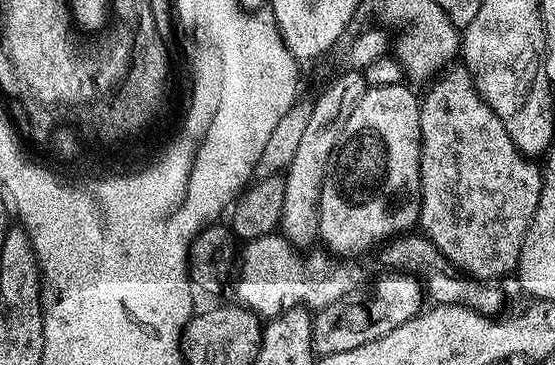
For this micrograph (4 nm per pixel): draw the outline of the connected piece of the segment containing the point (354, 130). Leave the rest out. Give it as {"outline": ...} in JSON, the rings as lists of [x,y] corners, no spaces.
{"outline":[[[402,84],[400,86],[384,86],[383,88],[375,88],[374,86],[368,87],[365,91],[365,95],[359,100],[359,104],[355,104],[355,108],[351,112],[351,116],[347,120],[347,124],[343,128],[343,132],[339,136],[337,141],[337,146],[333,149],[333,161],[329,164],[329,170],[325,173],[325,179],[323,180],[323,188],[321,189],[321,203],[319,204],[319,242],[328,253],[336,256],[341,260],[353,260],[356,254],[365,254],[369,249],[374,246],[374,248],[380,247],[382,244],[389,241],[390,238],[396,238],[399,234],[404,234],[406,232],[412,231],[414,227],[418,225],[421,216],[421,107],[419,105],[418,95],[413,95],[411,91],[408,90],[410,87],[408,85]]]}

